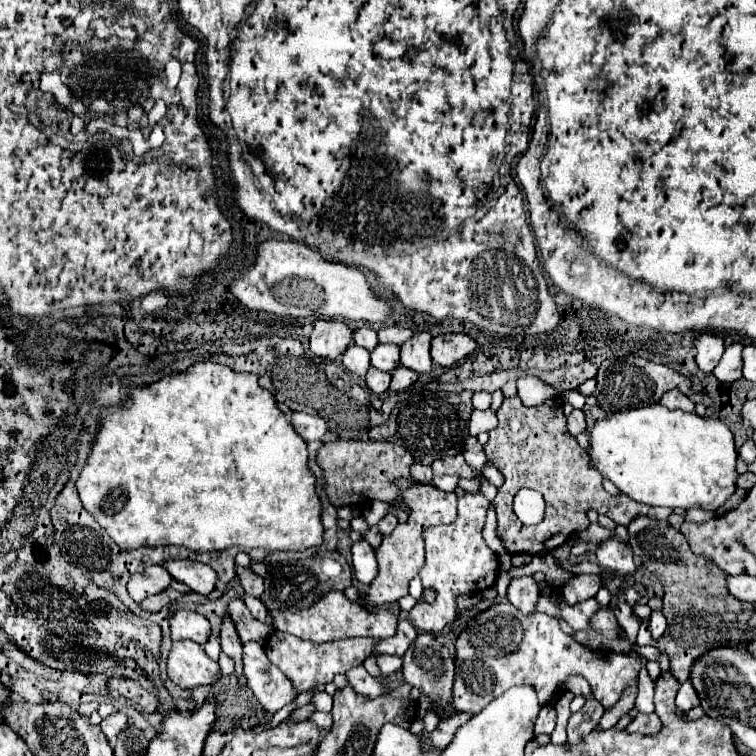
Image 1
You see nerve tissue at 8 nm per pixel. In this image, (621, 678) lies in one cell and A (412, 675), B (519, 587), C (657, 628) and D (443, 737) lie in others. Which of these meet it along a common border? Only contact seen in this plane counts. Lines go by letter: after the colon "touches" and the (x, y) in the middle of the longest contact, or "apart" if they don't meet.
A: touches (453, 686)
B: touches (518, 609)
C: apart
D: touches (464, 711)

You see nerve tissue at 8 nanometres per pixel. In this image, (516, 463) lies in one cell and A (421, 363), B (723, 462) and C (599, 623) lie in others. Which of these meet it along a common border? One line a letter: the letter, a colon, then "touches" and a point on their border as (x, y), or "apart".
A: apart
B: touches (645, 503)
C: apart

